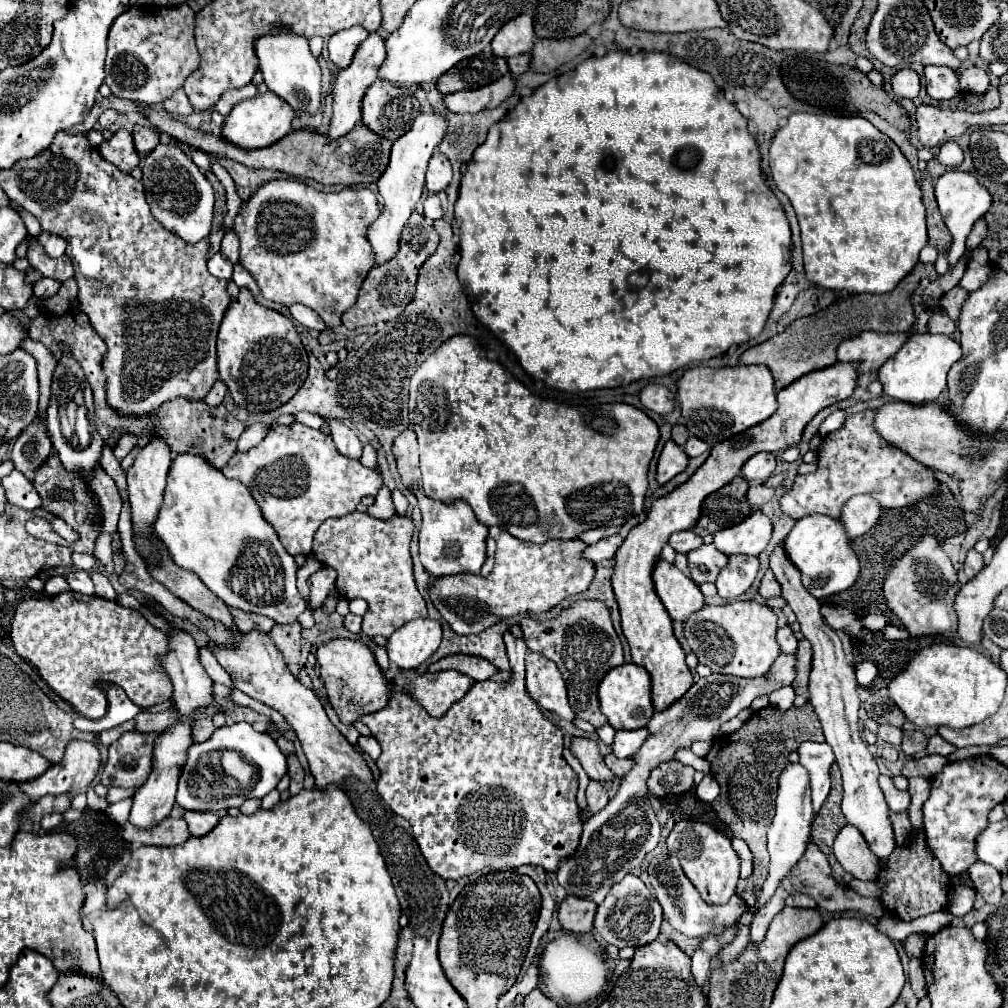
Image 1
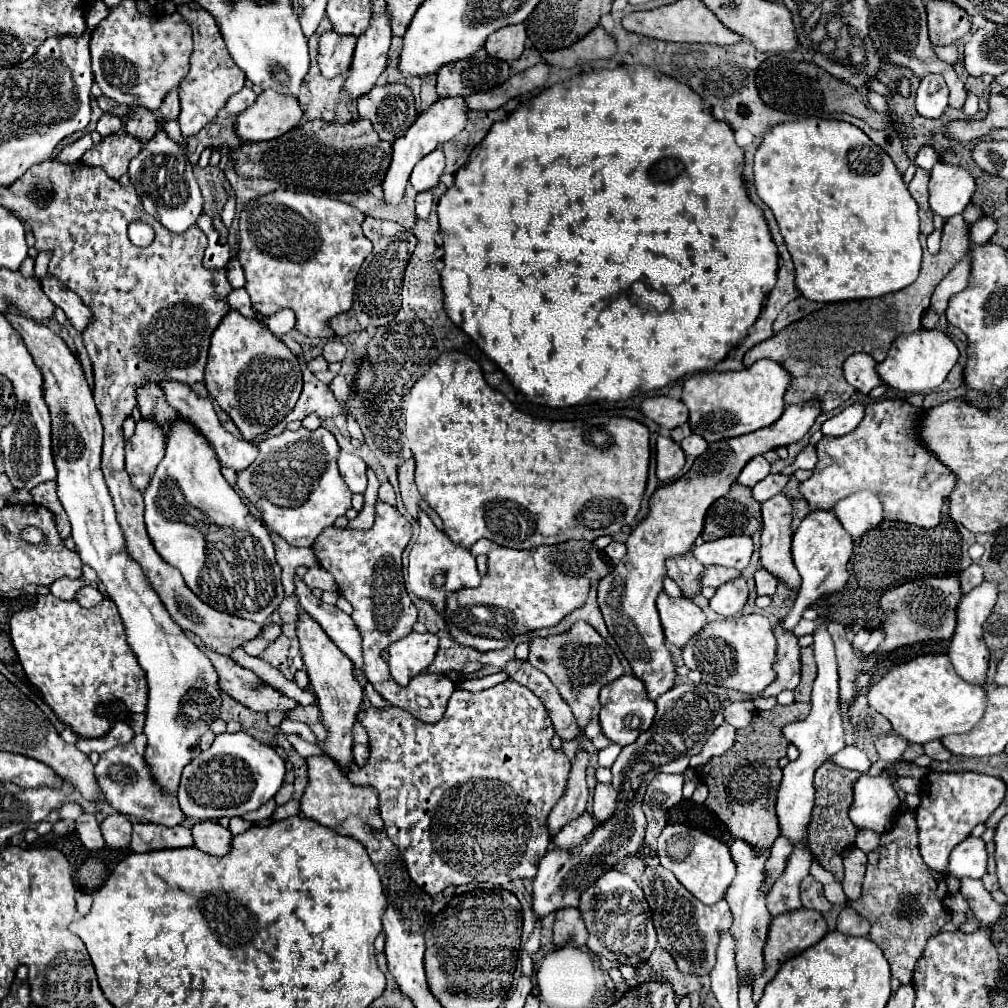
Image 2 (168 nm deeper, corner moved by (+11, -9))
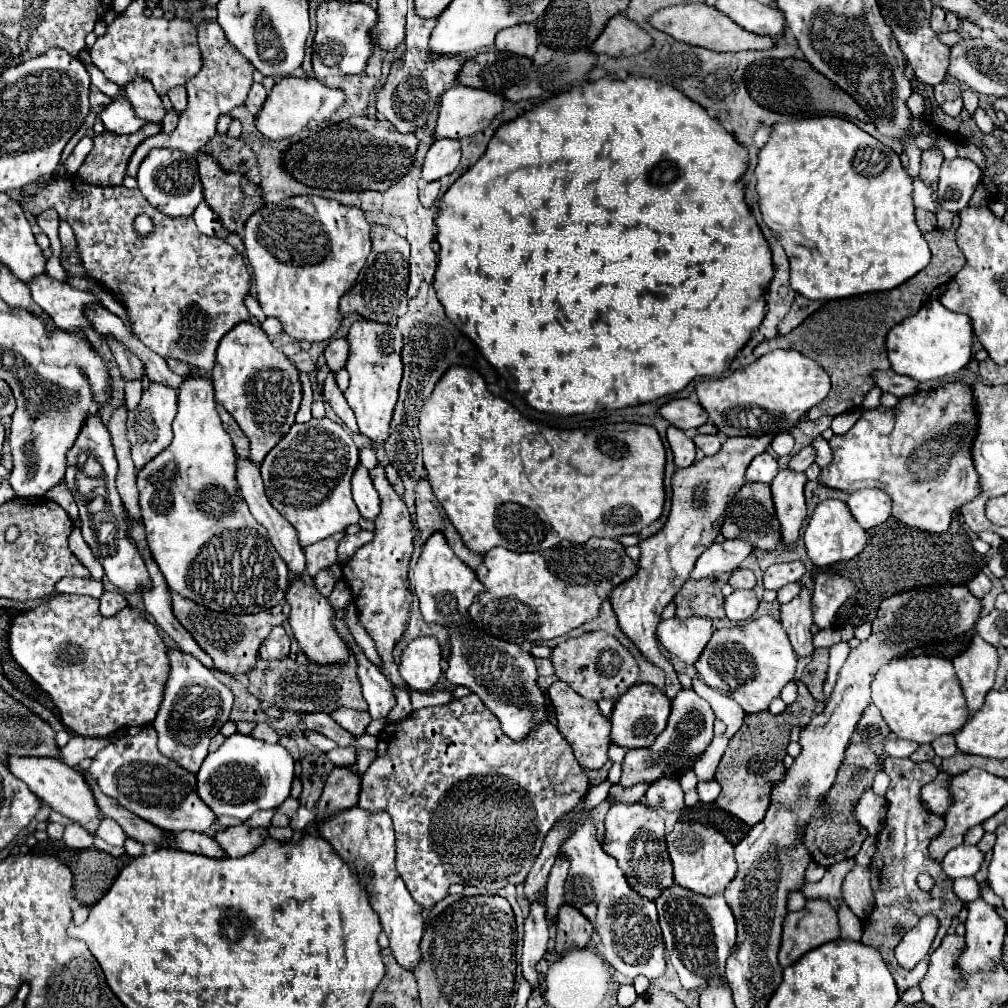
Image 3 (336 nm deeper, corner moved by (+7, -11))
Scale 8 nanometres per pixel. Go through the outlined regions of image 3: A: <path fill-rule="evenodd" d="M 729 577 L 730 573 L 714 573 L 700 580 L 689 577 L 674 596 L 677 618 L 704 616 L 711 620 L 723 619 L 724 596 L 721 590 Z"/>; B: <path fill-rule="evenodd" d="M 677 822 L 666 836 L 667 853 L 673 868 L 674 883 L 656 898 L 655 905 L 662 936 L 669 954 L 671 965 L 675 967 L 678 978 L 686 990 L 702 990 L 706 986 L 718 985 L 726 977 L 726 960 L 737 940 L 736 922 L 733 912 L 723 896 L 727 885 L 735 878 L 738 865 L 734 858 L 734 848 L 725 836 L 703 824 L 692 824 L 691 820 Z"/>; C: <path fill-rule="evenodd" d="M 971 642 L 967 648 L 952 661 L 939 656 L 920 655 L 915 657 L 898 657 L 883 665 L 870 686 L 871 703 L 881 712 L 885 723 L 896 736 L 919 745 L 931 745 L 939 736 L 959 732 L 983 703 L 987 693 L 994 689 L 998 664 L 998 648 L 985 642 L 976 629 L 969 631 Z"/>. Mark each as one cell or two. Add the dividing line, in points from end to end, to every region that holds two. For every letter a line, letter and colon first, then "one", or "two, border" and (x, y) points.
A: one
B: two, border (674, 883), (678, 883), (686, 889), (703, 895), (721, 894)
C: two, border (952, 661), (953, 671), (960, 683), (960, 688), (970, 714)

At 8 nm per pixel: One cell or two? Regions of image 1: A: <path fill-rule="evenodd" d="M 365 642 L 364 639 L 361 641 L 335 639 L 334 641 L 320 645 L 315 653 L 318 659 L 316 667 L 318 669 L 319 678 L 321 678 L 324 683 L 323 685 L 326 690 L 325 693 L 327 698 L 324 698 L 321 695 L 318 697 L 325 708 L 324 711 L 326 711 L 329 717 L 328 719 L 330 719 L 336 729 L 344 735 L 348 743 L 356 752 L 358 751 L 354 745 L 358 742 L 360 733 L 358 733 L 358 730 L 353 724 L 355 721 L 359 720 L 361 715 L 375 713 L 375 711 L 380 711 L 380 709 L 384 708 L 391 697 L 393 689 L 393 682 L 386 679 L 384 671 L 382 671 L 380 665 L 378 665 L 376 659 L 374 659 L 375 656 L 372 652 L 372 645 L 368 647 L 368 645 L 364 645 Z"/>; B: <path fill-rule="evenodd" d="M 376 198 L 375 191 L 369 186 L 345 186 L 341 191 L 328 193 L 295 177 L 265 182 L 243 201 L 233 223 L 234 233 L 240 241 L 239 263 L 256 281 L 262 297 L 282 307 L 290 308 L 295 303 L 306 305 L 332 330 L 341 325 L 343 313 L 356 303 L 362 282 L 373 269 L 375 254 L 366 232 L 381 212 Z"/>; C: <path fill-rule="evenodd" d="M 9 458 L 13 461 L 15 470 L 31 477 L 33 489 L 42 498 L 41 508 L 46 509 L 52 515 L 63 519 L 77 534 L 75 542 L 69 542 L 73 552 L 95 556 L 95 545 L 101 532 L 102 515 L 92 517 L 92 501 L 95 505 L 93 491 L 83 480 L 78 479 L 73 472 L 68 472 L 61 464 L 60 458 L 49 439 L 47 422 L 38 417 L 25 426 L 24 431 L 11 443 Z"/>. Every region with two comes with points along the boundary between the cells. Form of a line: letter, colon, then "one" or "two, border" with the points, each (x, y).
A: two, border (327, 698), (326, 700), (336, 715), (345, 724), (352, 725)
B: one
C: two, border (54, 452), (42, 462), (31, 477)

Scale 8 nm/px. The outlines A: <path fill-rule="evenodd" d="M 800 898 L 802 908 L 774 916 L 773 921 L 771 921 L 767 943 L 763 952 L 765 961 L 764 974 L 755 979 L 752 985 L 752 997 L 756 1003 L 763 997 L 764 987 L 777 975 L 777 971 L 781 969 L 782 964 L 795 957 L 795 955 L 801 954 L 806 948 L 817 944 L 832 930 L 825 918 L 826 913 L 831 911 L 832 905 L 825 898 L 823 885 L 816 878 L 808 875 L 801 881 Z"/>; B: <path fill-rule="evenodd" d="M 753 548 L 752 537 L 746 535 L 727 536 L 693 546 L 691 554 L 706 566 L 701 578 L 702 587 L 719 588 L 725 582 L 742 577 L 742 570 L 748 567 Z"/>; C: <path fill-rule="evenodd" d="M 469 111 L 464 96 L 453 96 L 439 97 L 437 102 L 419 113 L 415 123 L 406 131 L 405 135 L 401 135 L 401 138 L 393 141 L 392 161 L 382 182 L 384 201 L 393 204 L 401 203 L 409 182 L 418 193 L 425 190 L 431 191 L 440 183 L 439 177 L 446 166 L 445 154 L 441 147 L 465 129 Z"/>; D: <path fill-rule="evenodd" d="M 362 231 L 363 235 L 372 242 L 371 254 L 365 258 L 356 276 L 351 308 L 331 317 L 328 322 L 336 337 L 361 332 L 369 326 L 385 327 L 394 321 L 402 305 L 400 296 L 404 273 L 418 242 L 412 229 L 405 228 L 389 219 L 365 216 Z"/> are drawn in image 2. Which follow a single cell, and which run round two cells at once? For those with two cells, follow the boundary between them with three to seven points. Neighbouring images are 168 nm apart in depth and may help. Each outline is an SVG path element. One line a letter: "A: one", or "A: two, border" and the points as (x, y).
A: two, border (802, 907), (816, 909), (824, 916)
B: two, border (706, 566), (711, 564), (729, 566), (741, 571)
C: two, border (440, 148), (437, 147), (427, 153), (412, 168), (409, 177), (410, 181)
D: one

